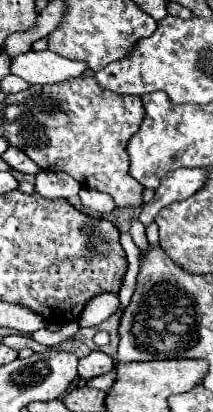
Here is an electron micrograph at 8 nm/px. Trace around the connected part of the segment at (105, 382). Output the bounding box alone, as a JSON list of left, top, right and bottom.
[86,368,116,390]

